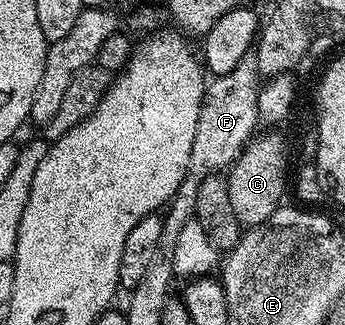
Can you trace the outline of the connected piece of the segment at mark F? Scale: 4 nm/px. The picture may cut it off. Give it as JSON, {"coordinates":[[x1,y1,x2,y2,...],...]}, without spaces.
{"coordinates":[[248,54,228,74,215,77,207,85,206,97,202,101,200,118,197,119,196,132,193,136,189,170,181,180,177,193,167,204,163,215,161,240,153,255,155,260,158,260,158,256,166,256,162,264,166,264,171,271,174,264,174,249,180,239,180,231,188,221,195,217,198,188,202,180,210,173,215,173,220,166,229,167,249,143,257,129,259,84,258,63,252,54]]}

